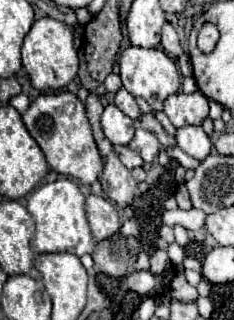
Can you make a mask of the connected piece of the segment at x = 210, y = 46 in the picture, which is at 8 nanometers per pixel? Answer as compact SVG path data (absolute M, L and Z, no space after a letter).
M204 24L198 32L198 48L202 52L212 52L218 42L218 28L214 24Z

